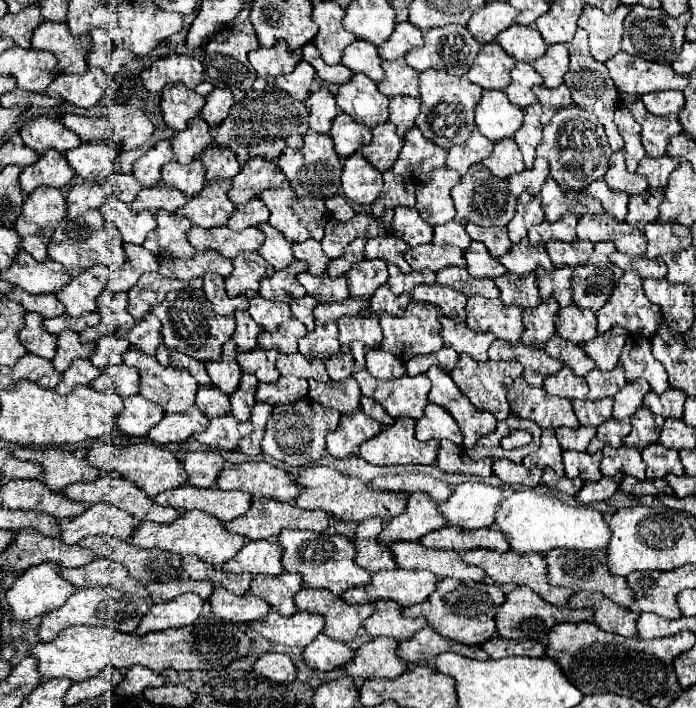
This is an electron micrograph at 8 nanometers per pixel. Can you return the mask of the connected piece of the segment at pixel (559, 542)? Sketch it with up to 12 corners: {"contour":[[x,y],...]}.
{"contour":[[515,491],[495,525],[515,553],[599,551],[599,511]]}

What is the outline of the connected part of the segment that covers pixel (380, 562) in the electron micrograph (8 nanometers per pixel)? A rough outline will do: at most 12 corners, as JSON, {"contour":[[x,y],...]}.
{"contour":[[383,519],[361,521],[353,535],[355,565],[371,573],[397,567],[377,543]]}

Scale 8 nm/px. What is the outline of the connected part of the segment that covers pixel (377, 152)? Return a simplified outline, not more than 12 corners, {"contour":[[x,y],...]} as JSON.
{"contour":[[391,121],[375,127],[365,159],[381,173],[389,171],[401,151]]}

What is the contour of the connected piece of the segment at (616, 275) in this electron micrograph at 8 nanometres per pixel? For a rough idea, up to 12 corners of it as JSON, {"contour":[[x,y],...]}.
{"contour":[[595,245],[585,267],[573,269],[573,303],[597,313],[621,279],[609,255]]}

